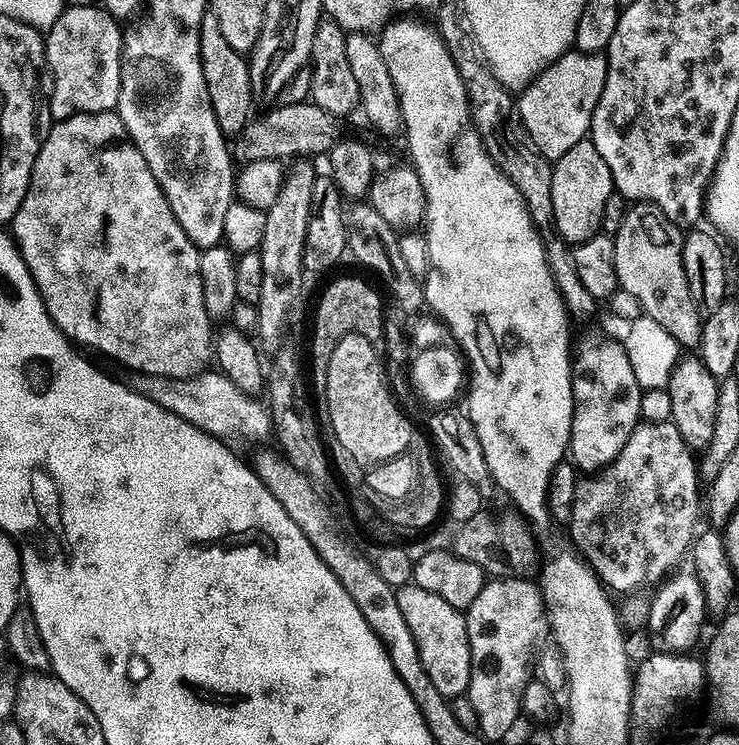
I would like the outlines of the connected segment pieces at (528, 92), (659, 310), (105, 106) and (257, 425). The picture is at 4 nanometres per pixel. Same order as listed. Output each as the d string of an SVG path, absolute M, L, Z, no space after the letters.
M569 50L563 52L552 64L547 64L539 74L528 83L519 93L514 104L515 115L519 118L524 132L528 135L527 143L540 156L549 162L554 162L574 142L585 139L592 127L592 115L594 106L598 106L598 98L602 98L602 86L606 86L606 70L608 69L608 58L604 52L577 52Z
M637 201L629 207L622 225L612 237L619 289L639 300L641 311L665 327L683 349L695 349L700 342L703 319L690 294L685 267L682 265L683 229L670 221L657 204Z
M88 3L86 6L68 6L65 7L64 13L58 18L58 22L54 22L54 26L47 29L46 39L44 41L44 59L46 61L47 71L52 71L52 96L47 101L47 106L52 111L53 121L65 120L79 112L111 112L118 102L118 94L120 93L120 50L124 47L124 36L118 25L117 17L111 16L103 6L97 6L95 3Z
M219 370L201 372L185 380L165 376L144 376L137 380L140 381L135 381L136 391L214 438L225 442L245 440L248 444L256 444L273 435L272 413L261 401L260 404L256 401L255 395L243 392Z

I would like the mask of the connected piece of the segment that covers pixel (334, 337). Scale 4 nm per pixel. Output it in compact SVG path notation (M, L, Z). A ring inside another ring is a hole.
M340 276L325 286L316 304L316 325L312 328L312 384L317 393L323 394L326 390L326 370L330 366L330 354L334 354L334 346L338 346L346 334L383 337L385 319L384 304L366 281L356 276Z

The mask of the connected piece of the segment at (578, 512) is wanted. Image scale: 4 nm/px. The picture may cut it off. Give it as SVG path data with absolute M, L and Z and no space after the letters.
M641 422L630 434L615 463L597 478L585 479L588 480L585 484L584 481L577 483L570 525L572 540L576 543L574 548L613 593L651 589L679 565L676 563L683 556L685 559L689 555L692 541L698 535L696 523L700 516L702 520L702 484L698 479L697 457L692 456L695 456L693 449L686 446L682 434L678 434L672 423Z

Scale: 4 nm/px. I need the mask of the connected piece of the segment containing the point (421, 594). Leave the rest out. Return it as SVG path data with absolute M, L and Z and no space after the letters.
M413 583L396 589L396 597L398 607L402 609L402 618L406 618L410 634L414 634L422 666L426 666L426 674L430 674L438 694L449 698L465 695L472 669L468 621L465 613L459 608L450 606L450 602L445 602L443 598L438 598L438 594L432 593L431 590L422 590L422 586Z

